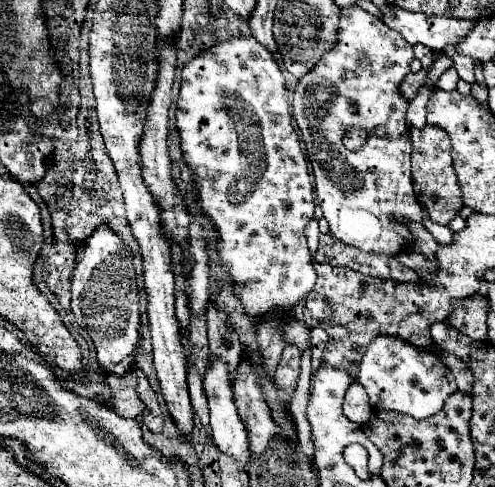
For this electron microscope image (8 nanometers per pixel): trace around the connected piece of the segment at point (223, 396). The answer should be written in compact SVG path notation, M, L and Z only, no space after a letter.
M222 359L208 363L208 371L206 371L206 377L204 377L204 391L206 391L208 407L210 407L212 441L216 443L220 453L226 453L236 461L236 467L240 471L246 471L248 469L248 459L250 459L248 435L246 435L244 423L238 419L238 409L236 409L236 403L234 403L234 395L232 395L232 389L228 385L228 369L226 369L226 363Z

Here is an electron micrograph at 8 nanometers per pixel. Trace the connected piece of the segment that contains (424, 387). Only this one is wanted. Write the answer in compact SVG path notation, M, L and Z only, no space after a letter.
M378 335L360 361L356 381L366 389L372 407L398 411L412 415L414 419L426 419L442 409L442 403L456 391L454 375L432 353L424 353L400 337Z

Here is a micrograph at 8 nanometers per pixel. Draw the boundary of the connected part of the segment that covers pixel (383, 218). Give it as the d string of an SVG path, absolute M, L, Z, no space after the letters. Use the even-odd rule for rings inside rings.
M358 5L342 7L342 17L336 31L334 47L304 75L294 91L292 115L298 123L300 135L304 137L308 159L314 173L318 203L324 211L324 217L330 225L330 233L362 251L378 251L384 255L398 255L410 243L410 231L402 223L394 223L392 215L422 221L422 207L416 201L416 193L412 189L410 177L410 131L406 127L406 109L408 101L400 95L398 87L402 79L410 73L410 63L414 59L412 45L402 39L402 35L390 31L380 17L366 13ZM358 125L368 129L368 141L358 151L348 151L342 145L344 127ZM384 127L384 137L378 137L372 129Z

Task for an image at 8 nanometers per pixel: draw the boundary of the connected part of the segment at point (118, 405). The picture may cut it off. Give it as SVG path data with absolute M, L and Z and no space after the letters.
M128 371L122 379L118 379L118 375L108 375L106 377L106 383L110 387L112 409L120 417L138 419L138 415L144 411L144 407L142 407L142 401L138 399L136 379L134 379L132 371Z

